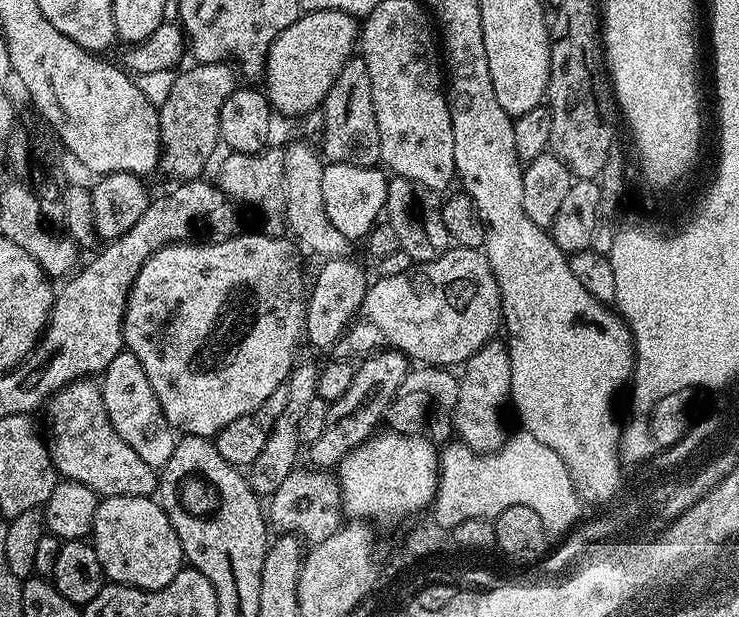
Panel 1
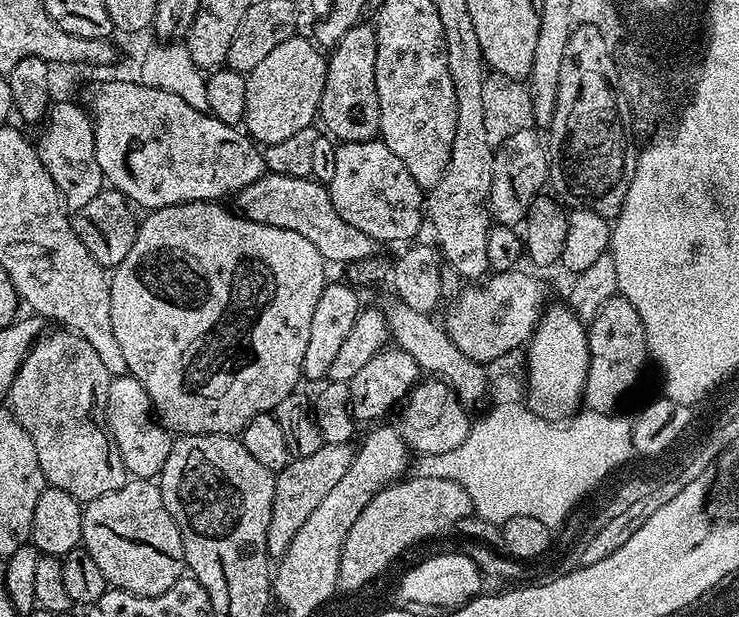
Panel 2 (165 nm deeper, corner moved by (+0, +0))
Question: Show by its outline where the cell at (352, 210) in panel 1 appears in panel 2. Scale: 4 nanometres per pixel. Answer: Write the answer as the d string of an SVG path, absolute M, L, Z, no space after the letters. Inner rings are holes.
M377 138L341 143L336 153L334 178L326 184L334 210L338 210L350 226L362 230L362 234L370 234L370 238L378 242L415 241L419 237L416 235L420 232L420 223L423 225L426 220L426 196L418 182L410 178L410 170L390 151L390 146Z

